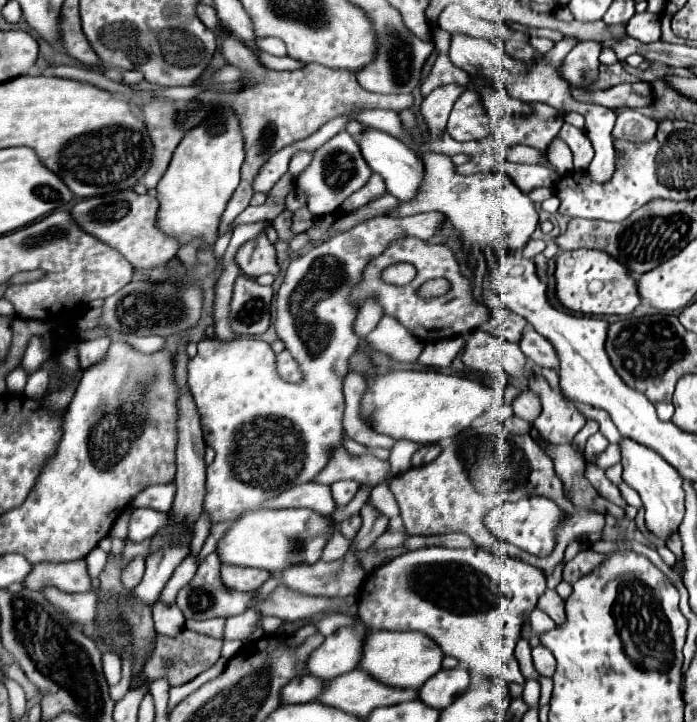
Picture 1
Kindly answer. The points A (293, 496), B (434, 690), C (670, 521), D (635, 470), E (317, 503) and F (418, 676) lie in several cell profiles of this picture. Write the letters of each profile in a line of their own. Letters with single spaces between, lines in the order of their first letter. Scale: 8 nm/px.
A E
B
C D
F

